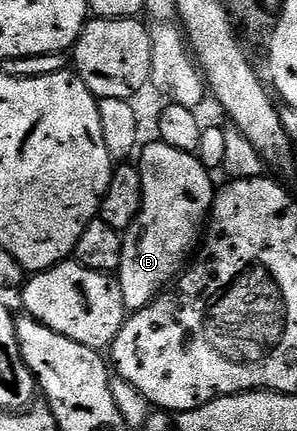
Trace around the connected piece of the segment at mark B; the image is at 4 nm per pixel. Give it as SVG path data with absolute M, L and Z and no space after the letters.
M160 142L147 144L139 152L143 202L135 222L124 233L119 273L123 302L130 313L147 307L190 263L202 239L215 195L210 171L194 153Z

